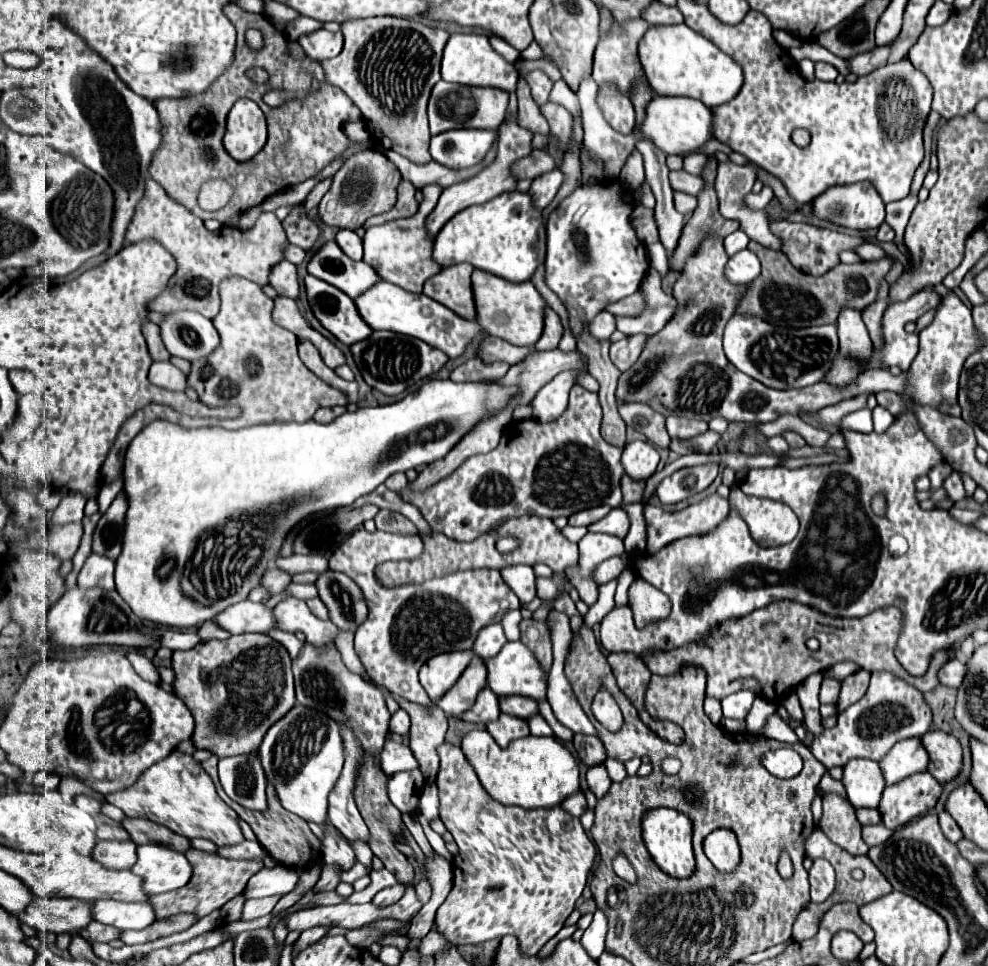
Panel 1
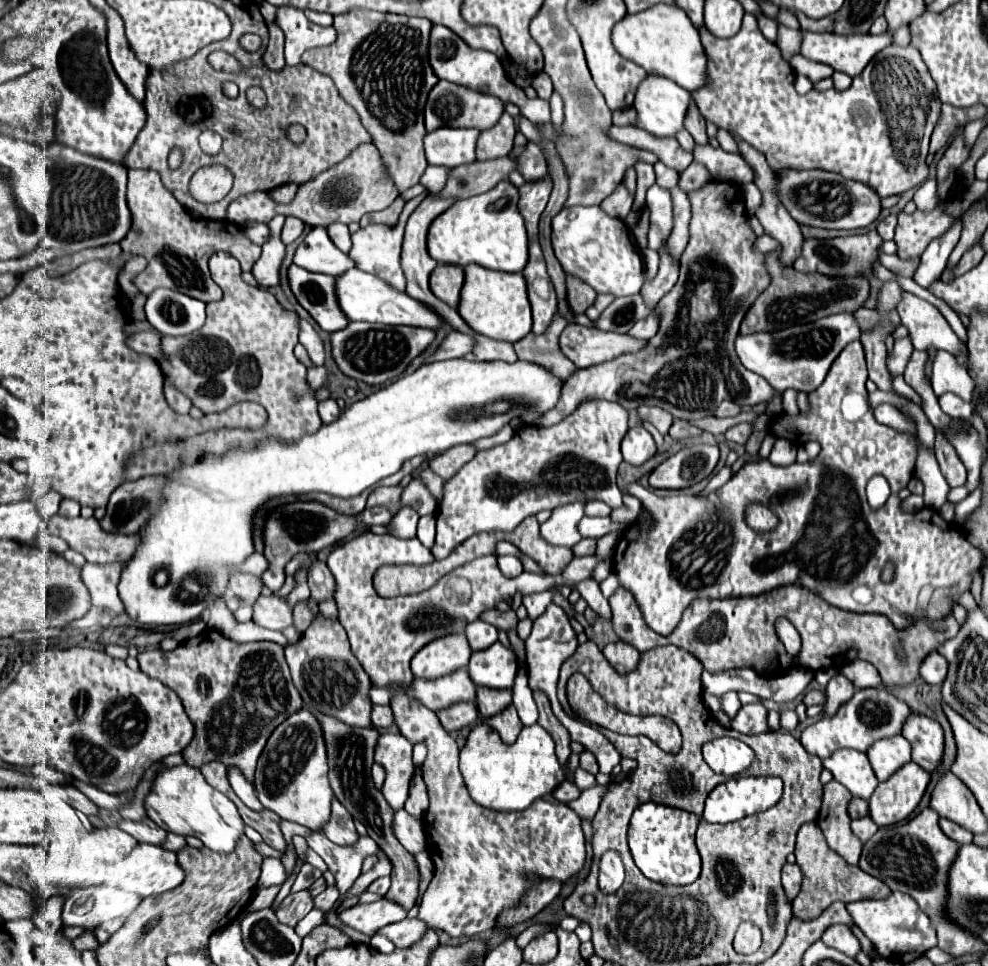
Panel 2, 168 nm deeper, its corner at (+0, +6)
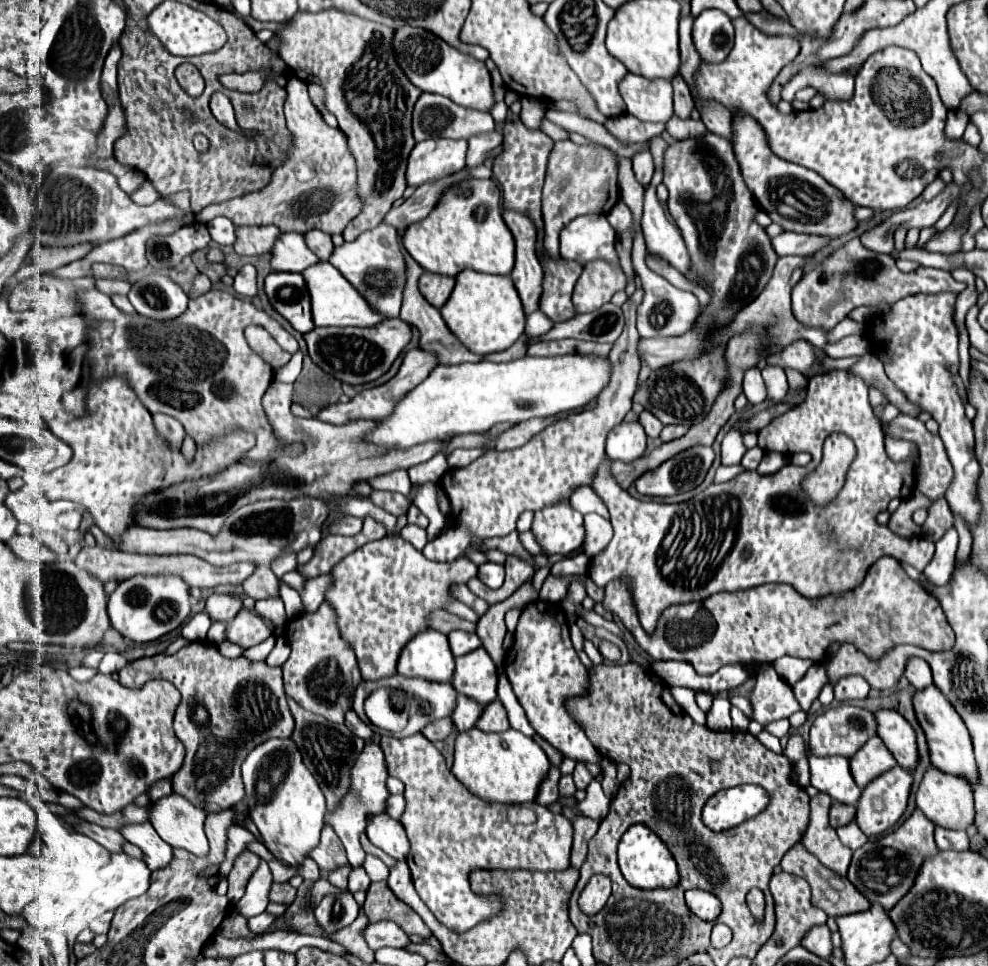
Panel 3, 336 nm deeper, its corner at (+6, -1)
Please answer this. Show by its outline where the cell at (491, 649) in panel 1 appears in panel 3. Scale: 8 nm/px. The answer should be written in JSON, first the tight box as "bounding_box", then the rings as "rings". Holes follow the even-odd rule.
{"bounding_box":[449,631,481,657],"rings":[[[451,631],[449,635],[449,645],[455,657],[471,653],[475,649],[481,647],[481,639],[477,637],[477,633],[467,633],[467,631]]]}

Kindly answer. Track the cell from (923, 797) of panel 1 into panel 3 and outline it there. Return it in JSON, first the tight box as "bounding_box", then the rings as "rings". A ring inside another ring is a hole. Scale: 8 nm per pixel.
{"bounding_box":[857,765,913,835],"rings":[[[899,765],[889,769],[887,773],[883,773],[881,777],[873,779],[871,785],[867,785],[863,789],[863,795],[859,799],[857,805],[857,825],[863,829],[865,835],[881,835],[885,831],[889,831],[905,813],[907,809],[907,801],[909,801],[909,793],[911,793],[911,785],[913,785],[913,777],[911,773],[907,773],[905,769],[901,769]]]}

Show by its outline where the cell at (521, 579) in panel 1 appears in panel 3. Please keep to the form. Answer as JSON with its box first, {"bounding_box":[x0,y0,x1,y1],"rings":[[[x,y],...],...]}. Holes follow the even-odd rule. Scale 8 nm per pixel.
{"bounding_box":[479,563,505,589],"rings":[[[485,563],[485,565],[479,565],[479,579],[491,587],[491,589],[497,589],[503,585],[505,581],[505,567],[503,565],[497,565],[497,563]]]}

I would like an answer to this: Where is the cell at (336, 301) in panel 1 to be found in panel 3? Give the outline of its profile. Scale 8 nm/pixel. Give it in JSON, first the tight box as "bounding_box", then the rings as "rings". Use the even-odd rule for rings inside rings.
{"bounding_box":[265,273,315,333],"rings":[[[269,273],[265,277],[265,293],[271,305],[299,333],[309,333],[315,329],[311,315],[311,297],[305,279],[299,273]]]}

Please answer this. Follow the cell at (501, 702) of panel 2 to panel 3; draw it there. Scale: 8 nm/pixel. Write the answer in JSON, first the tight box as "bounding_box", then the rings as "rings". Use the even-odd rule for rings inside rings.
{"bounding_box":[453,695,483,731],"rings":[[[457,695],[457,709],[453,713],[453,721],[455,721],[455,729],[457,731],[469,731],[475,727],[477,719],[483,713],[483,705],[479,705],[477,701],[471,701],[471,697],[463,697]]]}

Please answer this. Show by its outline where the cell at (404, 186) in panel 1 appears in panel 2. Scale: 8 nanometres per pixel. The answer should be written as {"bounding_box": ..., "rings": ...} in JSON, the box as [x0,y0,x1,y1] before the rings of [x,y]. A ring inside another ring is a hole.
{"bounding_box":[303,8,439,228],"rings":[[[353,8],[345,14],[333,16],[333,28],[337,30],[337,40],[333,44],[313,48],[303,54],[303,62],[317,72],[323,70],[323,74],[333,80],[339,96],[355,108],[361,124],[371,134],[373,144],[383,158],[385,172],[399,190],[399,196],[389,208],[363,216],[361,228],[371,222],[395,224],[405,206],[401,194],[419,184],[419,178],[427,168],[423,152],[423,136],[427,134],[424,108],[431,88],[439,80],[427,58],[431,26],[433,24],[427,18]]]}

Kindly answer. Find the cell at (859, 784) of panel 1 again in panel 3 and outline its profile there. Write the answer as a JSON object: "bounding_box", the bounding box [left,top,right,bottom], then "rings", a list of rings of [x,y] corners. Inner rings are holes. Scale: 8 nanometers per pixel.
{"bounding_box":[809,757,861,807],"rings":[[[809,757],[811,785],[831,795],[835,801],[857,807],[861,789],[857,787],[847,757]]]}

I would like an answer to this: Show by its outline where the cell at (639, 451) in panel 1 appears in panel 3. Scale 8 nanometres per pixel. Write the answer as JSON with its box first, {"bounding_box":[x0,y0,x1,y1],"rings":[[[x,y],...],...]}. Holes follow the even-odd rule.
{"bounding_box":[607,421,645,463],"rings":[[[639,421],[617,425],[607,437],[607,457],[613,461],[633,463],[645,453],[645,431]]]}

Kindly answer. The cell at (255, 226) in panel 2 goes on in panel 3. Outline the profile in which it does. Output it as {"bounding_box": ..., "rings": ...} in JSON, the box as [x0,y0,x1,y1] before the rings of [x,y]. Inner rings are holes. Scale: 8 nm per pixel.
{"bounding_box":[207,217,237,247],"rings":[[[215,217],[213,221],[207,223],[211,239],[219,245],[229,245],[233,247],[237,241],[237,225],[233,221],[229,221],[227,217]]]}

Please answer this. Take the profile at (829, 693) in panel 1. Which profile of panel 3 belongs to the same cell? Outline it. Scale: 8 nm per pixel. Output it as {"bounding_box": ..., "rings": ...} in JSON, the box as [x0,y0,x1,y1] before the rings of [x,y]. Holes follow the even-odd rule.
{"bounding_box":[749,665,801,727],"rings":[[[761,665],[755,677],[757,681],[749,701],[755,709],[753,719],[763,727],[771,721],[791,717],[795,711],[801,711],[801,705],[795,701],[791,687],[775,673],[773,665]]]}

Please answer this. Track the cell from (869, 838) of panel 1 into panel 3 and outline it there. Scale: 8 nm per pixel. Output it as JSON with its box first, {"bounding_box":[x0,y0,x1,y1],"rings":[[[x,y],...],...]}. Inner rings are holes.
{"bounding_box":[837,821,867,851],"rings":[[[853,821],[853,823],[849,823],[849,825],[839,827],[839,829],[837,829],[837,835],[839,835],[841,843],[843,843],[843,845],[847,845],[849,849],[853,849],[853,851],[867,843],[867,835],[859,829],[859,825],[857,825],[855,821]]]}

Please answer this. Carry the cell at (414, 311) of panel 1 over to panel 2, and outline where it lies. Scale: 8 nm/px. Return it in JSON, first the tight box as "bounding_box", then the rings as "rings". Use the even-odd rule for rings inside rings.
{"bounding_box":[335,268,443,330],"rings":[[[357,268],[347,270],[345,274],[339,274],[335,278],[335,290],[337,290],[337,304],[341,306],[341,312],[349,316],[351,320],[363,320],[363,322],[379,322],[379,324],[391,324],[391,326],[423,326],[437,330],[443,322],[419,300],[411,298],[405,292],[397,292],[381,278],[361,272]]]}

